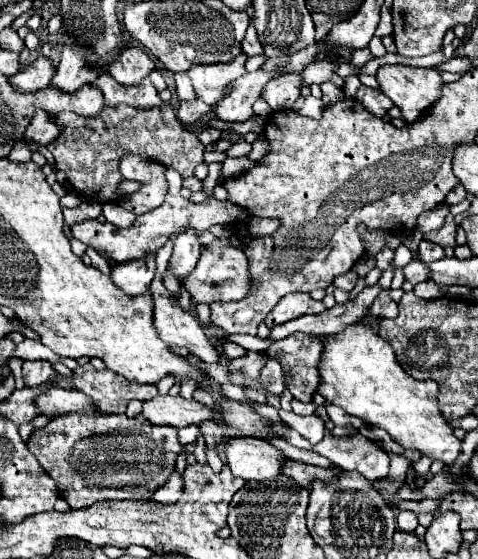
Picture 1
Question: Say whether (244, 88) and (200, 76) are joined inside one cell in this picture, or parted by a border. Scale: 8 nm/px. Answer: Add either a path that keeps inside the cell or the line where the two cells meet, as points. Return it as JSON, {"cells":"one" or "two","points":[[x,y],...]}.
{"cells":"two","points":[[210,106],[215,105],[222,96],[225,96],[228,88],[232,86],[232,82],[236,82],[246,72]]}

